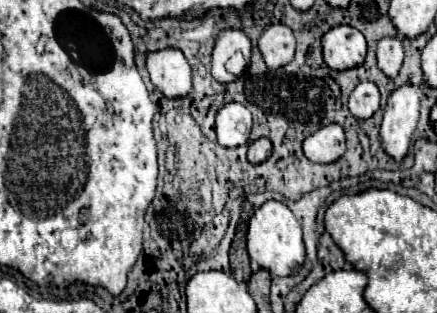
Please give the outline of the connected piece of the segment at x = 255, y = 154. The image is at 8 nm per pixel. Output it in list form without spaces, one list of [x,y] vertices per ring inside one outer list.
[[[260,138],[248,146],[248,162],[250,164],[260,164],[272,154],[272,142],[268,138]]]

